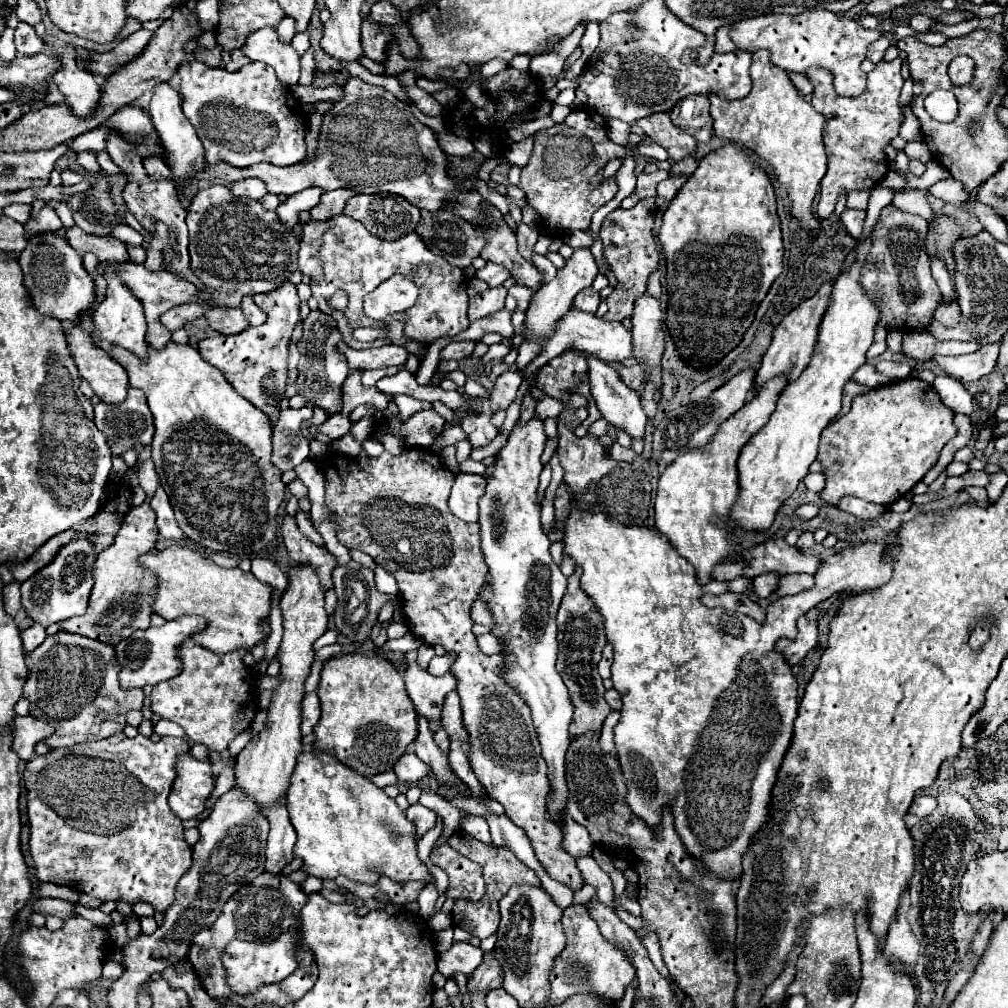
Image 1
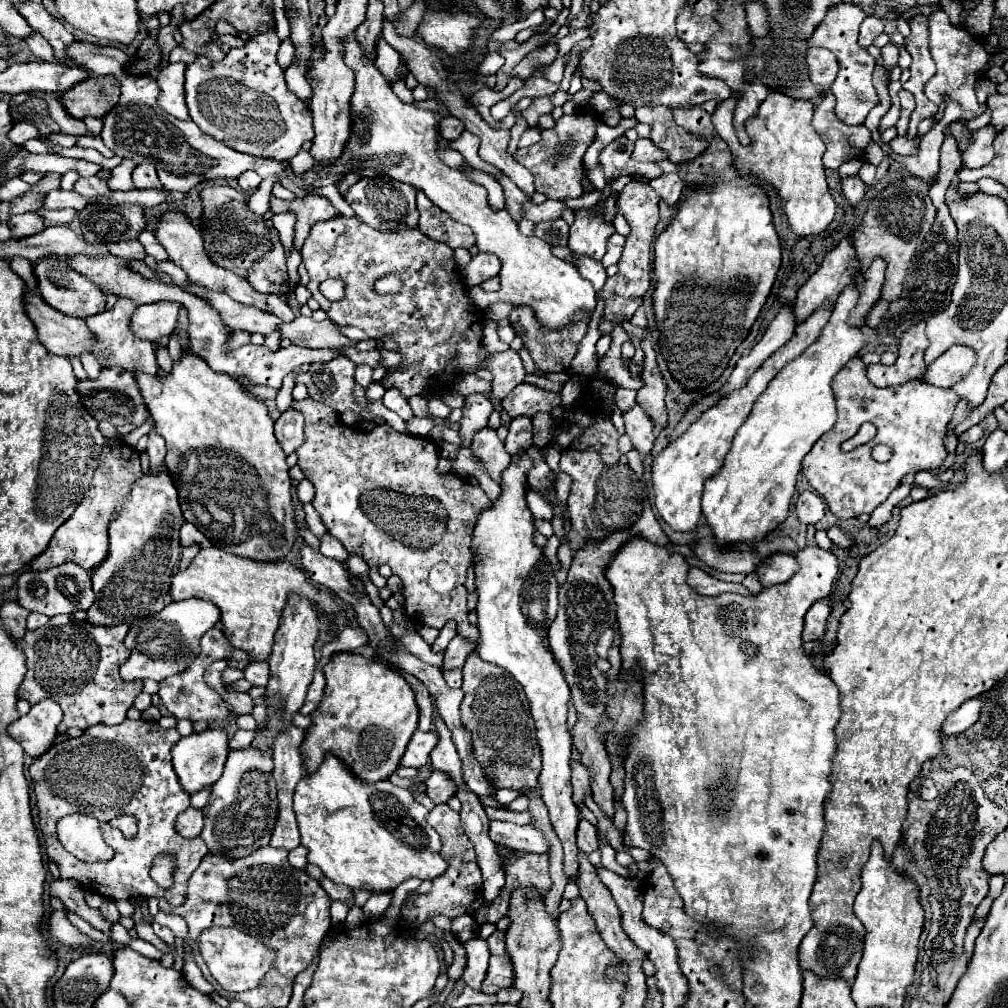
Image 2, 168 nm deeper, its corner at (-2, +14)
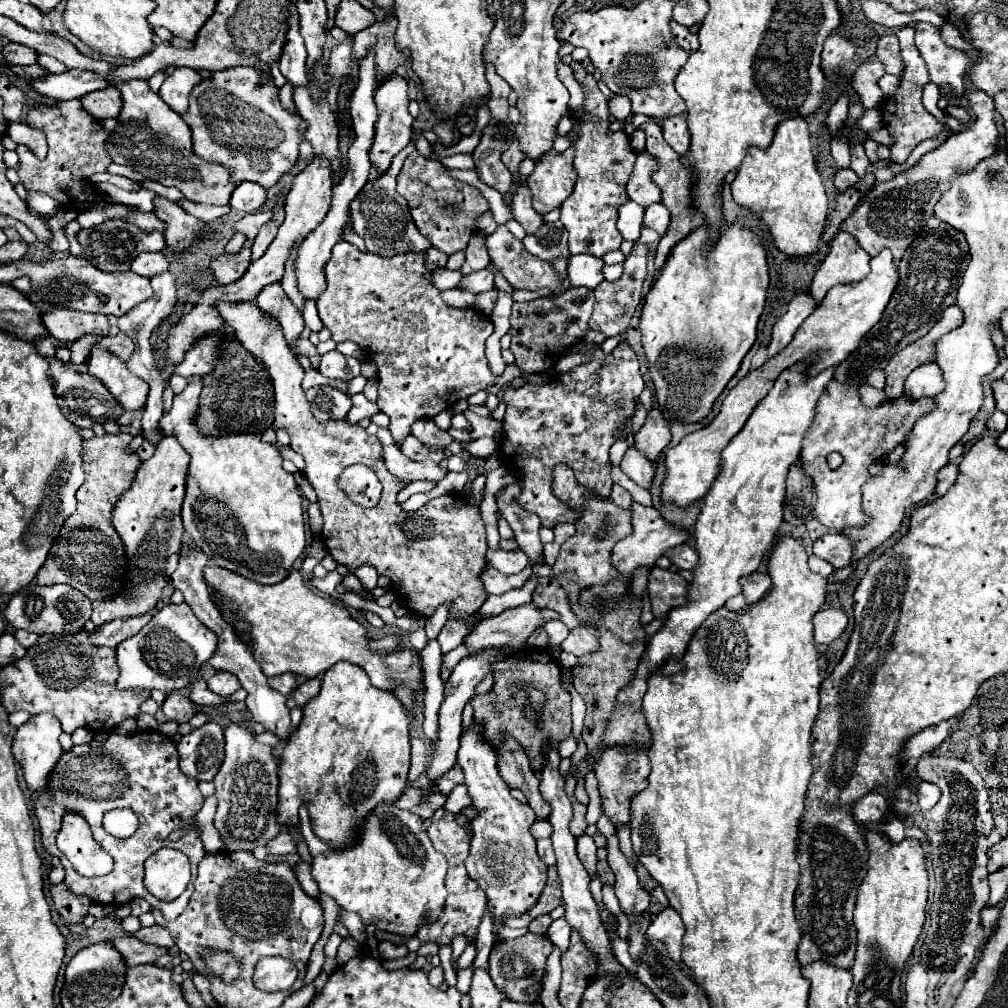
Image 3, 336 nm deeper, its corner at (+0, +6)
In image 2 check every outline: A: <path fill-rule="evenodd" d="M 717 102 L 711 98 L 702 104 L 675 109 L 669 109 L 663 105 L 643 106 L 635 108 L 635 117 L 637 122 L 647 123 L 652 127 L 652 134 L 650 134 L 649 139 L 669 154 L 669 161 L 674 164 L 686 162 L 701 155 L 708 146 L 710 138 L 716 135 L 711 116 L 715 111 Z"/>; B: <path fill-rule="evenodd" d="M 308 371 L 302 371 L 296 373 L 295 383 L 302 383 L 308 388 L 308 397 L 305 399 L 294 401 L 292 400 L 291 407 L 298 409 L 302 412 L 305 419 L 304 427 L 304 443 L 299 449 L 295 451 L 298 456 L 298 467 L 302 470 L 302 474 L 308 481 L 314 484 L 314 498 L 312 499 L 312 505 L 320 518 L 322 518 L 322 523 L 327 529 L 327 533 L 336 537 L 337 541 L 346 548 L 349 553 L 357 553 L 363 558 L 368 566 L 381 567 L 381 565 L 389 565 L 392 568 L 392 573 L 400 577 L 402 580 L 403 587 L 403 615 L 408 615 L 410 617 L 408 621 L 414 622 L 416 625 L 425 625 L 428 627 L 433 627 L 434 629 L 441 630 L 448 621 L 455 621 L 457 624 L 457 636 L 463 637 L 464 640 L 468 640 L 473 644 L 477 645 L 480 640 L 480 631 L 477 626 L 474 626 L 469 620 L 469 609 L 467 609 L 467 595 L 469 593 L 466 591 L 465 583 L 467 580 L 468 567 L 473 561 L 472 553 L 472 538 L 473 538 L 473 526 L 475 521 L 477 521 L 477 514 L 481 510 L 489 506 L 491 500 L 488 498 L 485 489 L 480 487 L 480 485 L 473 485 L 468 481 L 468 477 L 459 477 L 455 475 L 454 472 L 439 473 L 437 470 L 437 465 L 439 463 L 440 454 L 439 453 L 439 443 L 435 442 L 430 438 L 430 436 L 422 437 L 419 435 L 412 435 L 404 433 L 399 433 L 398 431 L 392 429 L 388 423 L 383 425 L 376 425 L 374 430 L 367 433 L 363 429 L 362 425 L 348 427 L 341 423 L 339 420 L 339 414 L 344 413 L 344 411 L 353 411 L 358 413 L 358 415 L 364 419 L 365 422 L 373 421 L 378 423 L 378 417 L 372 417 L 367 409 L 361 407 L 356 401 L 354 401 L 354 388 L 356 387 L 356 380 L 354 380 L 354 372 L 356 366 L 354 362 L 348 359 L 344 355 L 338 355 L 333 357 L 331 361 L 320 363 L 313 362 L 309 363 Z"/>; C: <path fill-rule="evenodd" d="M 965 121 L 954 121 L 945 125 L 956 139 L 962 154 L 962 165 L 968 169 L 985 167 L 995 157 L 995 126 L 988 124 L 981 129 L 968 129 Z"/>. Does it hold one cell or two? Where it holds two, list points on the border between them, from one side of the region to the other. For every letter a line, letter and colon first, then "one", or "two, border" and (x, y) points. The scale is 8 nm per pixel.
A: two, border (671, 109), (673, 120), (677, 124), (708, 140)
B: two, border (308, 396), (327, 404), (338, 414)
C: one

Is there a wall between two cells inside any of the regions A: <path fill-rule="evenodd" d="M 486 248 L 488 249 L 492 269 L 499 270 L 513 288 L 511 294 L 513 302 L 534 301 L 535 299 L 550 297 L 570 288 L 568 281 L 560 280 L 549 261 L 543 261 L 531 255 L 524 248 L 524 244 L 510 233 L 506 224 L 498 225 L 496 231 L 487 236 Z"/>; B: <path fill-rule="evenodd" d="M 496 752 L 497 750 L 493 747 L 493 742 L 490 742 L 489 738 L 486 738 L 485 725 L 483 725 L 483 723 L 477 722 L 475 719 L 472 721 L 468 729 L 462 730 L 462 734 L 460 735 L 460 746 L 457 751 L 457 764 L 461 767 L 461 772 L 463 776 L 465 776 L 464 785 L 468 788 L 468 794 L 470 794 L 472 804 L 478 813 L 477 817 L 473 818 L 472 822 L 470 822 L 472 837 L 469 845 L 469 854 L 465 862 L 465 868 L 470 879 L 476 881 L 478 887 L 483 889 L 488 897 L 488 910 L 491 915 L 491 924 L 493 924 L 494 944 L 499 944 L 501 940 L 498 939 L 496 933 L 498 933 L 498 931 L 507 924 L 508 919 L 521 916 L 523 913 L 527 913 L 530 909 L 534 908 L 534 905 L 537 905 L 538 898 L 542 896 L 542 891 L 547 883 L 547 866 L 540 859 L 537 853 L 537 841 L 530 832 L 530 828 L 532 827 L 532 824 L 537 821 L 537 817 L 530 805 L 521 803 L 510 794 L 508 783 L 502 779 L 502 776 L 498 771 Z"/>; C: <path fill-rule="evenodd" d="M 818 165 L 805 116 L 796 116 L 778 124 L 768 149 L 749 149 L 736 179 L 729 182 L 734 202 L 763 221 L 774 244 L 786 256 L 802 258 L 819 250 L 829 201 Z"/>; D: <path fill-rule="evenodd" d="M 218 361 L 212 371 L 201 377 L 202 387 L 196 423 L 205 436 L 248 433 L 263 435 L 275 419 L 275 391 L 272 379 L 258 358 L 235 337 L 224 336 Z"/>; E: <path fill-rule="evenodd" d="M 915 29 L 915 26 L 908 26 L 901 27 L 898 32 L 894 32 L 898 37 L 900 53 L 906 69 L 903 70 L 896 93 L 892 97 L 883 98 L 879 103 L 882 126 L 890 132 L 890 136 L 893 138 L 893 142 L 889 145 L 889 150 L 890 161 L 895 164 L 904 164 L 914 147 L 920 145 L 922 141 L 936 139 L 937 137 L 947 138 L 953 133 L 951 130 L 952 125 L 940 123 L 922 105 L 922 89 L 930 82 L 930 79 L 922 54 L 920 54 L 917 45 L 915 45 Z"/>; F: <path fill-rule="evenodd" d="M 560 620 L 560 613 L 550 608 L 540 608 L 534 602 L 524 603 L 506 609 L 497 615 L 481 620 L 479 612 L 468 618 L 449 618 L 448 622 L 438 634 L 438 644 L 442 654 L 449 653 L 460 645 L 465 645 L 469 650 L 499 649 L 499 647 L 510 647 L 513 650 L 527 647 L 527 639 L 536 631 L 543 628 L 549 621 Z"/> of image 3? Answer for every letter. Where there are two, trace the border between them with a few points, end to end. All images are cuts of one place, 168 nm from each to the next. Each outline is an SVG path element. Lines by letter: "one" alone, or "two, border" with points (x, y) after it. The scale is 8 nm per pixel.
A: two, border (513, 288), (533, 290), (544, 287), (552, 294)
B: one
C: one
D: one
E: one
F: two, border (480, 619), (464, 638), (463, 644)

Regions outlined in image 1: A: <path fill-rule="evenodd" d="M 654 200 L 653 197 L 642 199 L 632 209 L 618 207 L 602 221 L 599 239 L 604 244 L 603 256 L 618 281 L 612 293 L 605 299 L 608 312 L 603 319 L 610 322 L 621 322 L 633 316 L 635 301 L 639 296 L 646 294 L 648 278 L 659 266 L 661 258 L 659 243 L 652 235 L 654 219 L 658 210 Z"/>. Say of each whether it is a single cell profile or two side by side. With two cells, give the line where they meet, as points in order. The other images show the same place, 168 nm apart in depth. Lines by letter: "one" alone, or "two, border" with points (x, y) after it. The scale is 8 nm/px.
A: one

